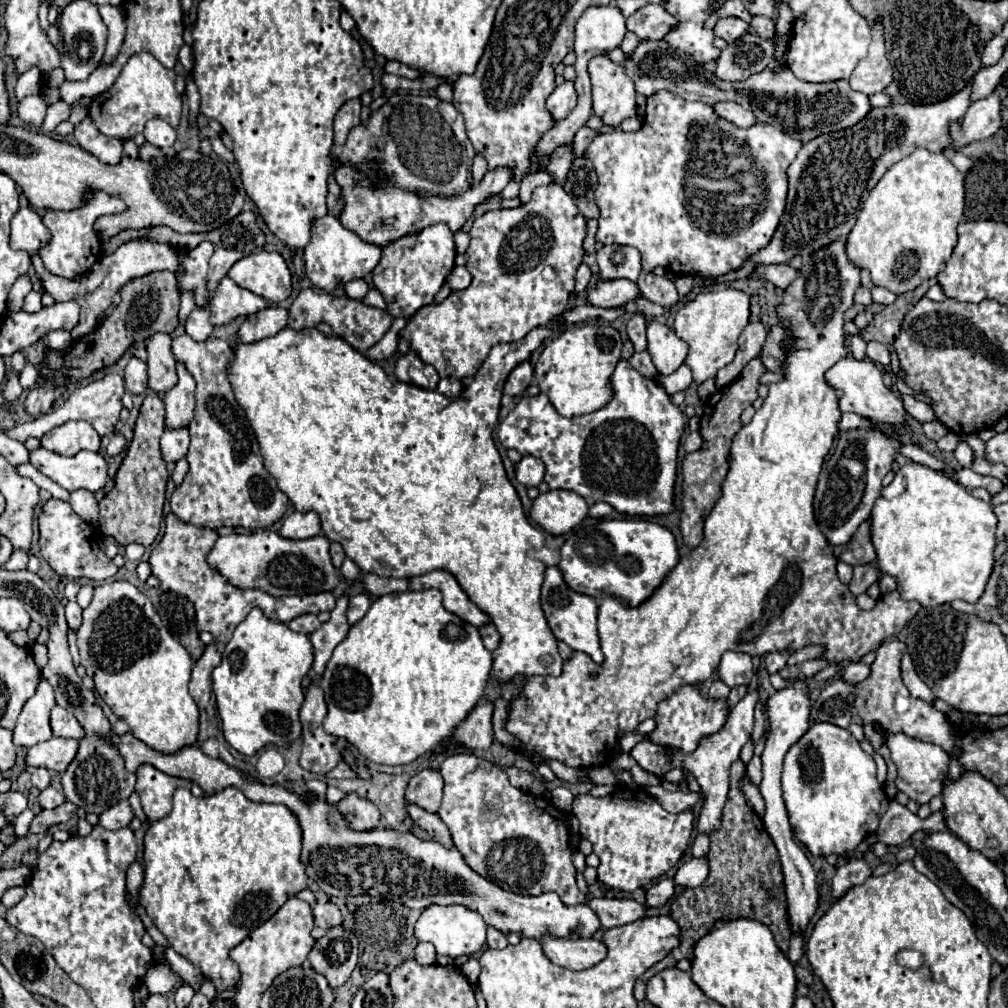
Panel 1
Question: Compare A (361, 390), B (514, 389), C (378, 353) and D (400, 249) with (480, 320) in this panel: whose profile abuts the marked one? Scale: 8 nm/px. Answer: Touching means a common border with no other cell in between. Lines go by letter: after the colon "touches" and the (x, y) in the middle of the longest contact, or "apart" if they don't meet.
A: touches (515, 341)
B: apart
C: touches (401, 329)
D: touches (419, 309)

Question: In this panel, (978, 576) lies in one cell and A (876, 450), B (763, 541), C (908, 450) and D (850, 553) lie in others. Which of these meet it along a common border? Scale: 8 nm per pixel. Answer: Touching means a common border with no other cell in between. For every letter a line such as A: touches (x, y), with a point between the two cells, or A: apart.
A: touches (874, 503)
B: touches (906, 599)
C: touches (927, 466)
D: touches (871, 538)

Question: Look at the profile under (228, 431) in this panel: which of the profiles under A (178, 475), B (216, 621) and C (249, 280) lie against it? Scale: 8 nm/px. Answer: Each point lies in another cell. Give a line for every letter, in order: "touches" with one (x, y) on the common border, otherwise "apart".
A: touches (186, 473)
B: touches (191, 523)
C: apart

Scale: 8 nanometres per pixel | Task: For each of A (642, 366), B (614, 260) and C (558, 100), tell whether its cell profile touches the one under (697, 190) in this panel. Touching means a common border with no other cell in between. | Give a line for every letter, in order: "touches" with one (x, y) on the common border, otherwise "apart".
A: apart
B: touches (627, 245)
C: apart

